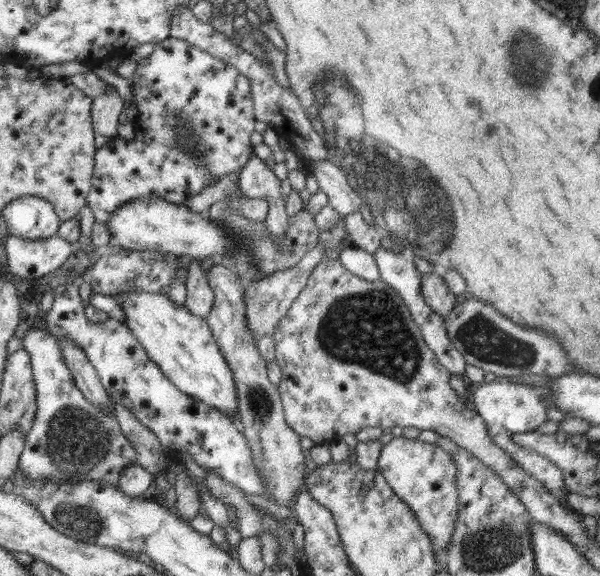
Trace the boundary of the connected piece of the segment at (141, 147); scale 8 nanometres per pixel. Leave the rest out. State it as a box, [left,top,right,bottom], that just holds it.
[87,37,257,223]

